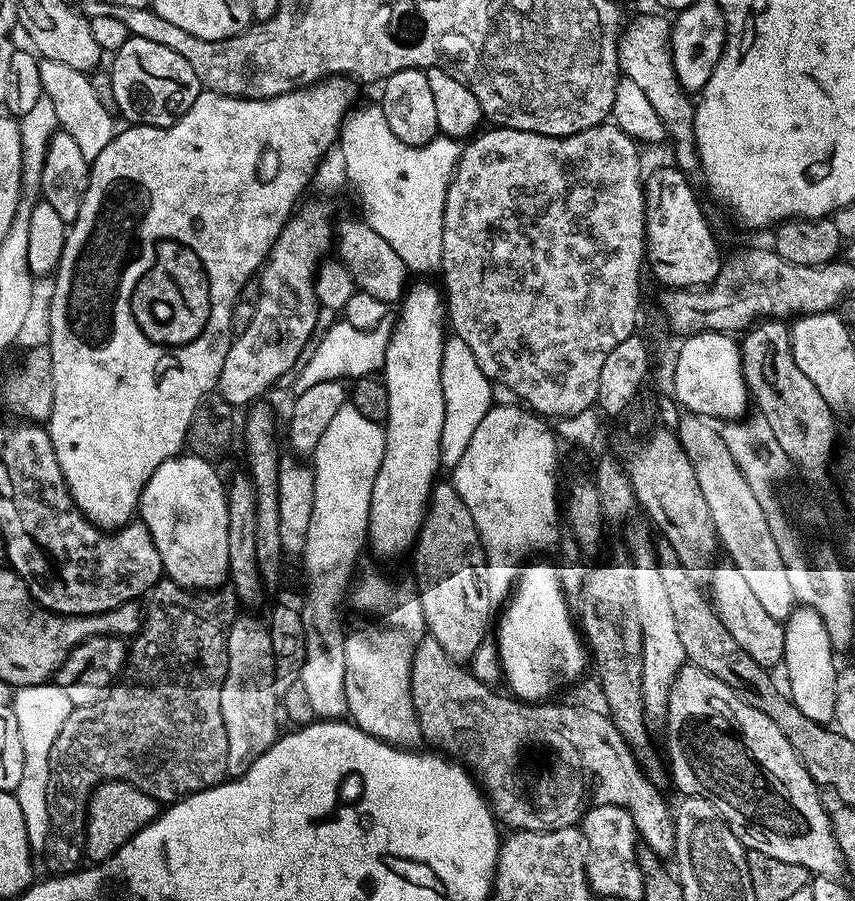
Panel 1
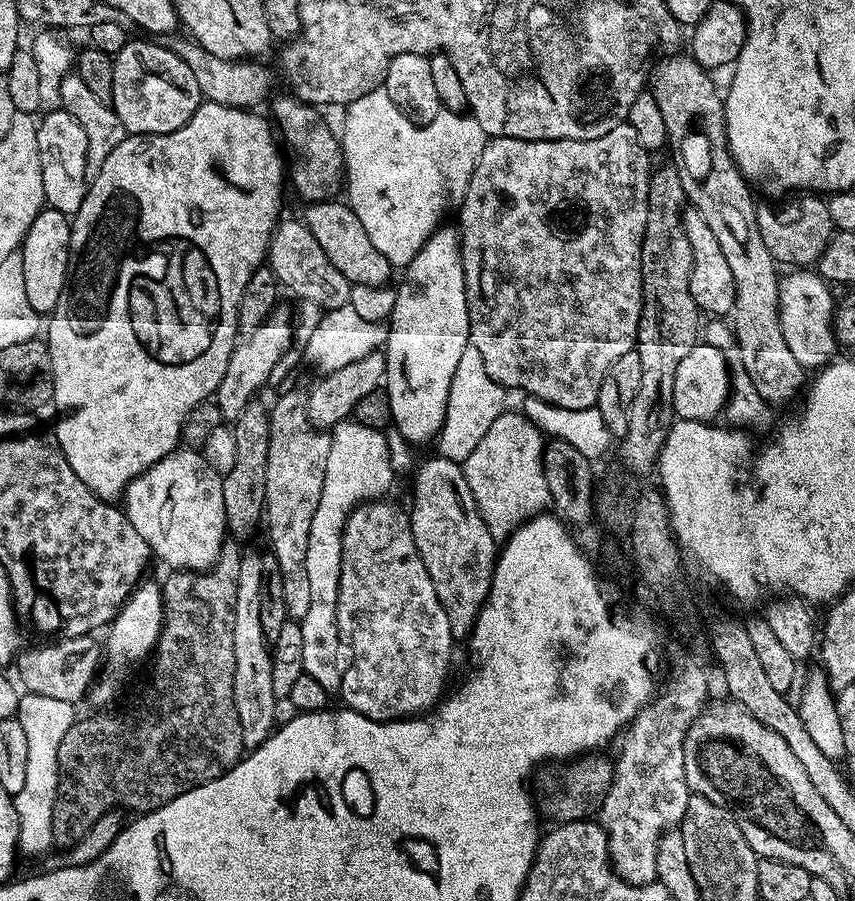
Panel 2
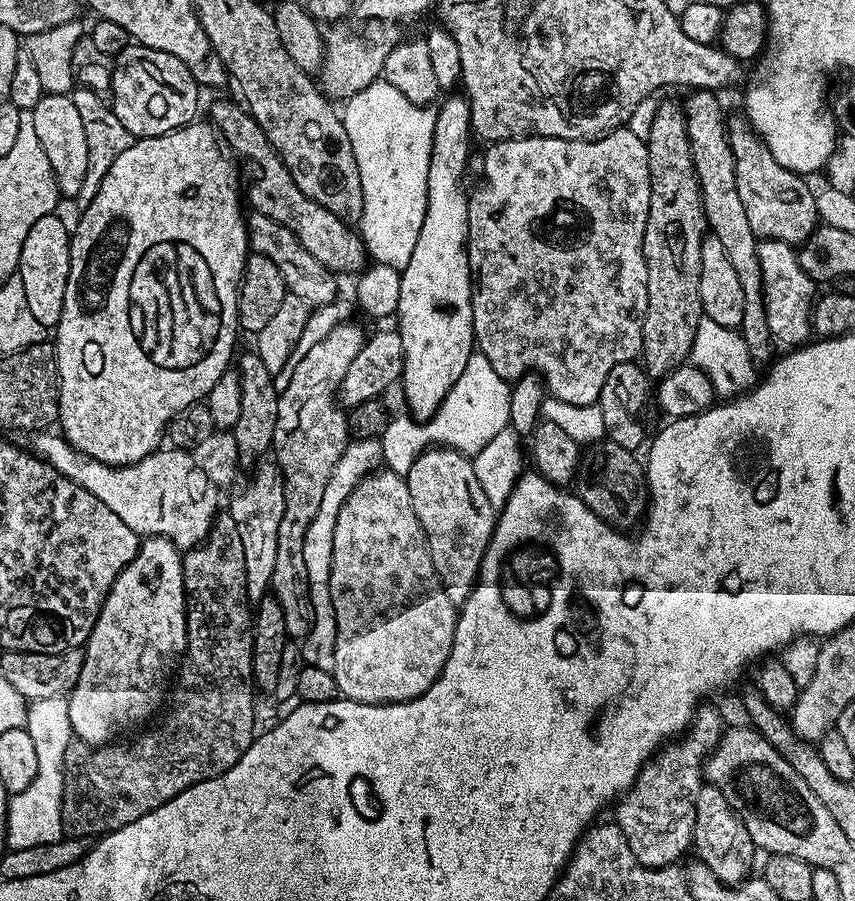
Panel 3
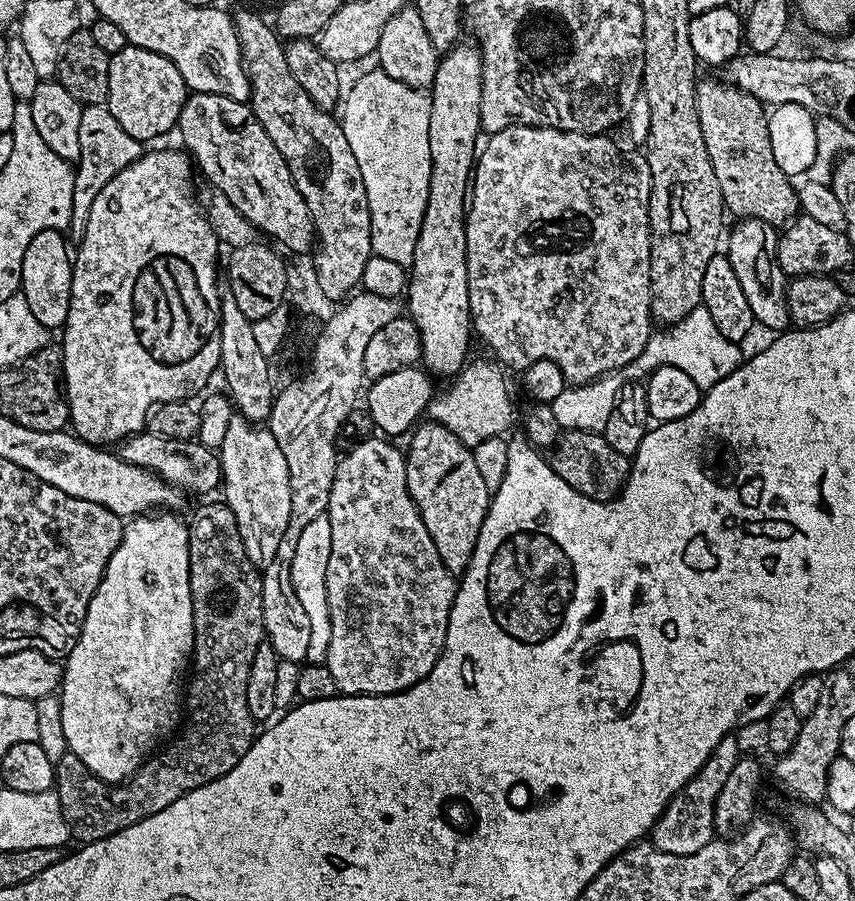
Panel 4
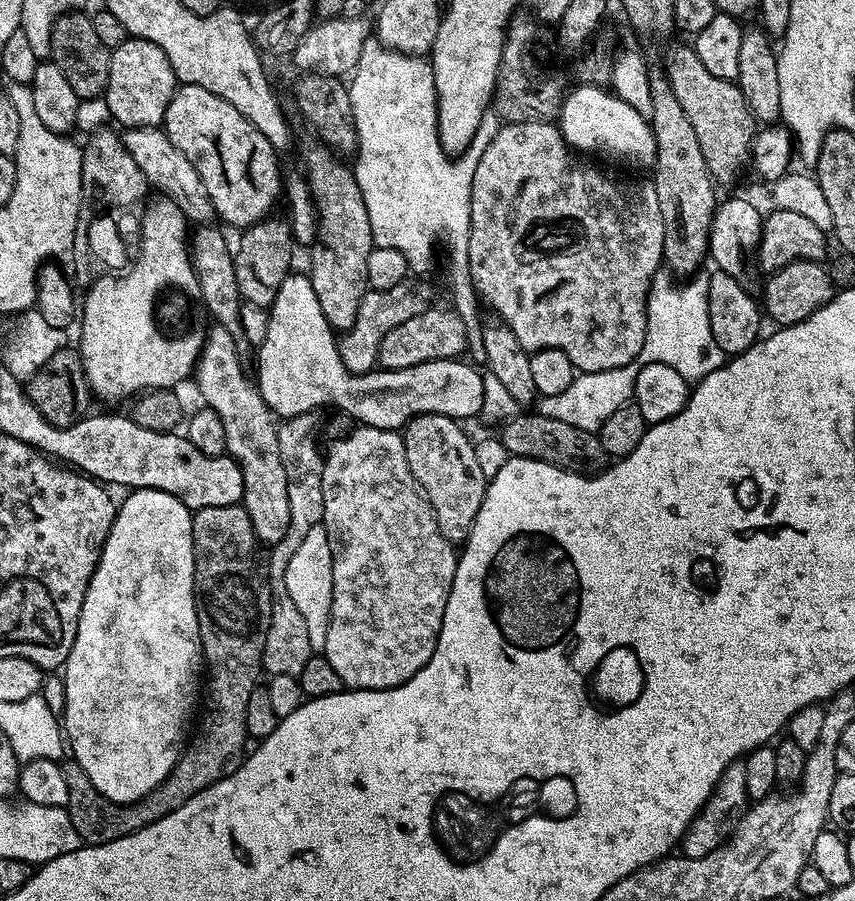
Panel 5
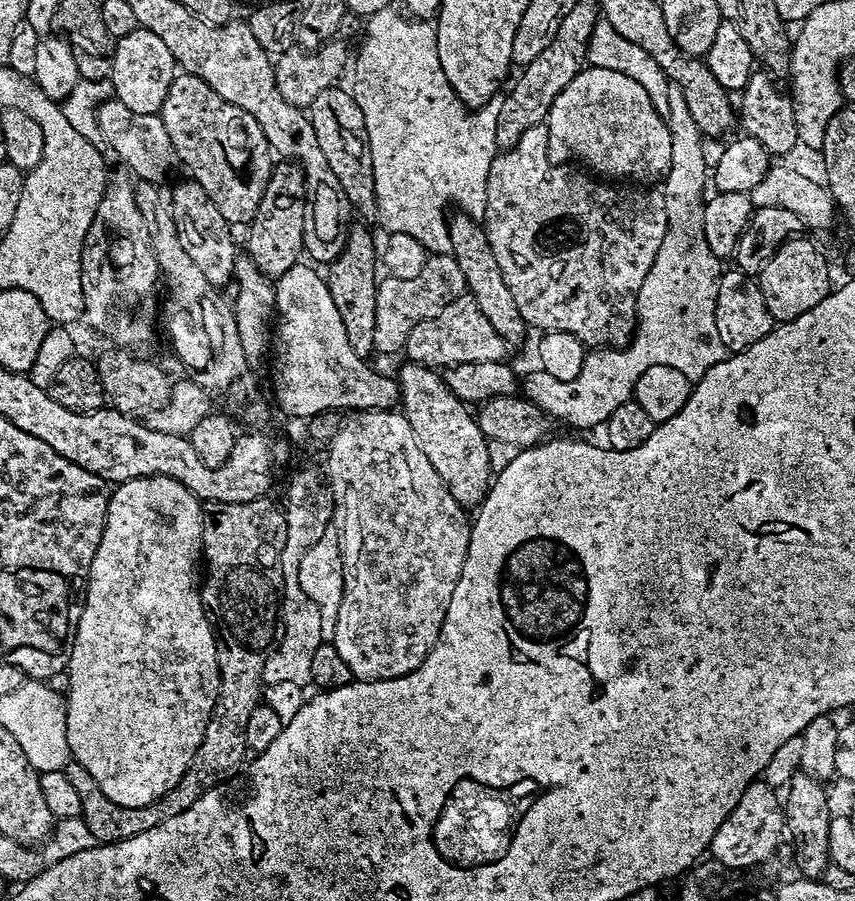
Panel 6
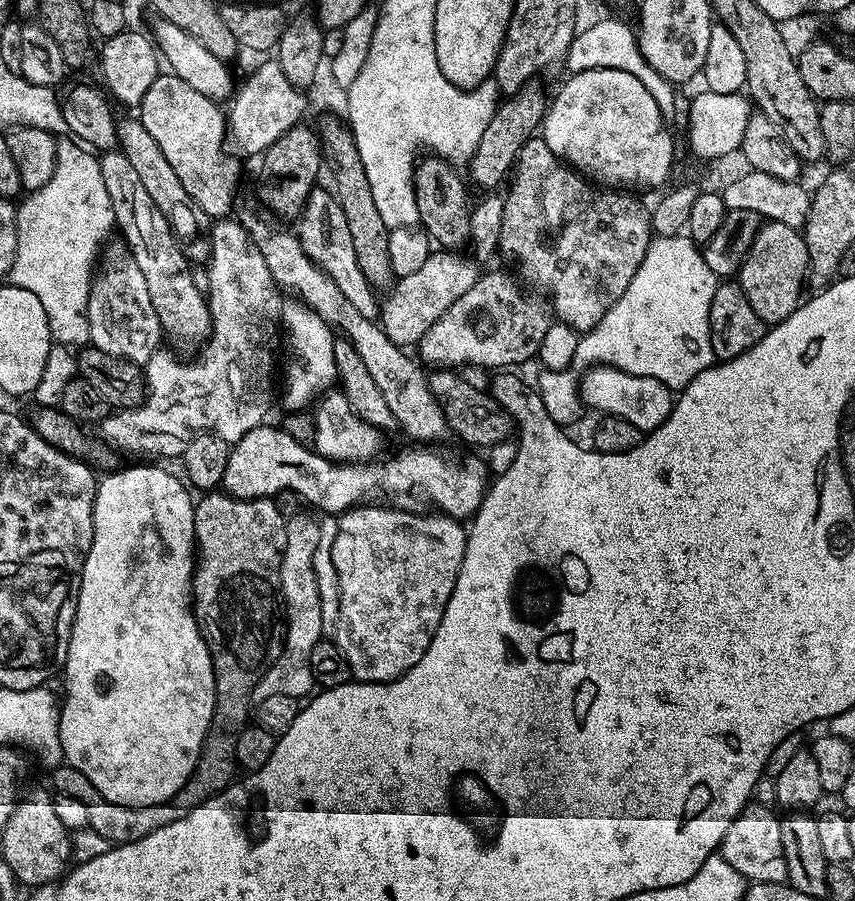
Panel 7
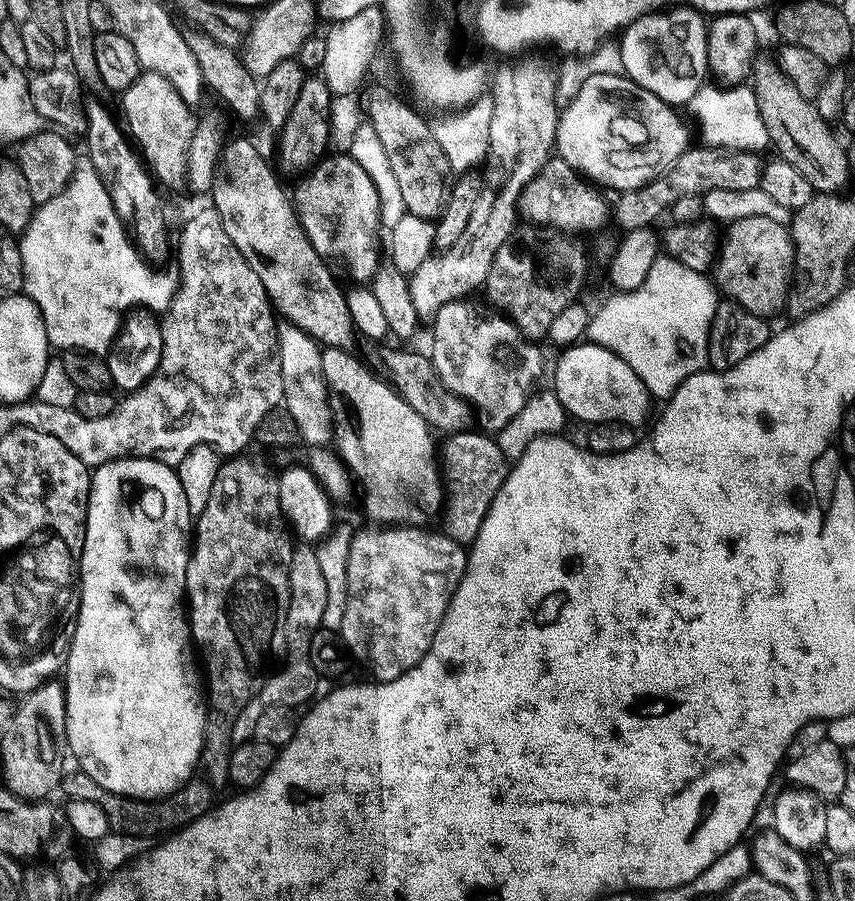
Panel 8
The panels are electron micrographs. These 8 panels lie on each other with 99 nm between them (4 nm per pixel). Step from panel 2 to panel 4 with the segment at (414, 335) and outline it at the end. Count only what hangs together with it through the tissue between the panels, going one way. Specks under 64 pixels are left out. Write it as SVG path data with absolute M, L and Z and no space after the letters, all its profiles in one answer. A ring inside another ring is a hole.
M456 44L439 57L437 76L430 87L430 194L406 289L406 312L418 326L423 367L436 378L455 377L469 363L468 343L474 340L464 221L478 141L482 136L480 111L484 79L479 47L467 48L464 44Z

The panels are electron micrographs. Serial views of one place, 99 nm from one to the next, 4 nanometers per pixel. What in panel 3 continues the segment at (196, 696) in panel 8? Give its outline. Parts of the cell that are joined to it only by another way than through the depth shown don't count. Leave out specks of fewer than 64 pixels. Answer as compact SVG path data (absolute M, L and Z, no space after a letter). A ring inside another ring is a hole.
M149 536L141 543L136 552L136 556L118 574L114 586L108 592L106 602L98 614L98 622L94 622L94 630L88 636L88 643L83 645L84 661L82 662L81 676L77 680L71 692L67 694L68 709L70 710L70 726L75 739L81 740L95 746L111 744L117 739L119 732L124 732L127 728L139 729L147 725L152 715L156 712L156 707L163 705L166 700L166 688L160 683L164 679L173 675L174 669L179 665L182 657L188 650L188 605L186 603L186 593L184 591L184 561L182 552L176 548L166 537Z

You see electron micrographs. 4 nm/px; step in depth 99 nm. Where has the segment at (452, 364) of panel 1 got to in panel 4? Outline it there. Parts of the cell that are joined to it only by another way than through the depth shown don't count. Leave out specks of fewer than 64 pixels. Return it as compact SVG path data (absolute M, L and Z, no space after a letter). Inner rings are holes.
M491 359L476 360L464 365L451 381L452 388L435 395L426 409L431 423L446 426L466 445L475 446L486 442L486 438L504 436L512 424L512 396L508 393L508 384Z

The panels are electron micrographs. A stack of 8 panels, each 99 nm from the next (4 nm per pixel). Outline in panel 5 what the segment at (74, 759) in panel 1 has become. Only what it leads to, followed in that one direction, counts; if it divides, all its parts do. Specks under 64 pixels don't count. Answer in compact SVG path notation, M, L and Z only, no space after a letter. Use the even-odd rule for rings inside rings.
M240 504L195 509L192 533L196 555L200 647L206 665L206 703L198 727L190 743L180 753L180 760L171 774L134 804L115 804L107 800L92 785L90 778L86 778L76 760L65 759L62 767L68 791L66 807L81 841L113 840L150 826L158 822L158 818L166 818L166 814L178 810L178 806L194 798L194 794L214 786L214 782L222 778L232 776L244 762L244 743L250 740L246 730L246 702L250 702L250 694L258 686L259 680L256 679L262 676L266 634L272 621L272 582L265 561L259 560L262 544L254 534L250 514Z

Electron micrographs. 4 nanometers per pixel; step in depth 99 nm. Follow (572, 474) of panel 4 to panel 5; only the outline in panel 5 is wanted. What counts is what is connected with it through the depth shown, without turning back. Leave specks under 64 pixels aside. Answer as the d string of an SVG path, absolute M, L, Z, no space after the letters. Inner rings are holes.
M535 411L511 416L503 421L498 438L506 446L509 457L525 456L531 460L544 460L547 464L556 464L567 468L569 472L581 470L600 470L609 463L599 435L595 432L578 430L578 426L569 426L567 422L558 422L558 418L541 416Z

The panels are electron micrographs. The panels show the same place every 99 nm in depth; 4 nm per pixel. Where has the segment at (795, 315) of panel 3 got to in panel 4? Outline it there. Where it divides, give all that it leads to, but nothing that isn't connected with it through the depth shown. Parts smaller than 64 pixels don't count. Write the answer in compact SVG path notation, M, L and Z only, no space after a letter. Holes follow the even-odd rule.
M741 219L736 229L726 236L726 255L730 266L734 266L734 275L738 278L742 290L746 293L746 302L750 302L753 321L764 328L769 328L772 334L779 334L789 327L786 294L788 293L789 277L784 275L778 262L776 242L778 232L775 227L761 220Z

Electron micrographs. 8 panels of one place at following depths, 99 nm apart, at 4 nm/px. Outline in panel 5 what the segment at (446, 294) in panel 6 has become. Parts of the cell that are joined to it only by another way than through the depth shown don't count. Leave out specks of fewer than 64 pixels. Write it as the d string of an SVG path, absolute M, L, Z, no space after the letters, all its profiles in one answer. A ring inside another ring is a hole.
M409 278L391 287L388 292L373 292L369 290L364 295L364 304L360 308L360 314L356 318L356 327L347 329L339 339L340 357L343 364L352 373L368 373L377 365L378 350L382 340L394 327L406 322L406 318L414 318L422 314L433 305L434 292L431 286L422 281L422 278Z

